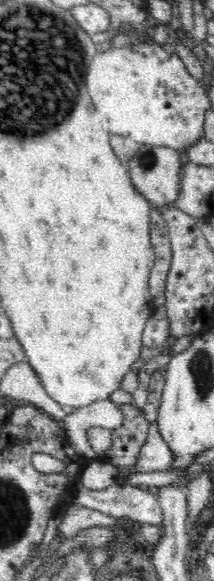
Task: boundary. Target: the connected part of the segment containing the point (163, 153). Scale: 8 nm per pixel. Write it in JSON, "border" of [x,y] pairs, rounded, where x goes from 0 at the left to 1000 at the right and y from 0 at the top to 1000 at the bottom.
{"border":[[[659,248],[640,263],[584,281],[603,308],[621,313],[640,330],[659,330],[696,351],[729,360],[804,353],[836,339],[836,318],[846,318],[836,294],[860,282],[860,260],[678,248]]]}

